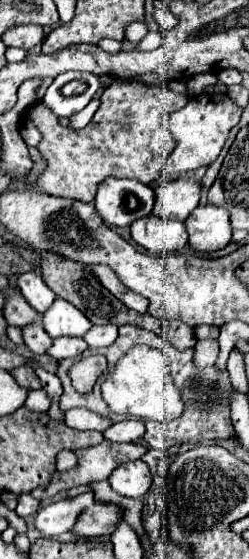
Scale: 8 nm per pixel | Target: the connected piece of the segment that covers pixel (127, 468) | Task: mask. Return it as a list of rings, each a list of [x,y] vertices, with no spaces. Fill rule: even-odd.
[[[137,459],[133,463],[125,463],[121,467],[117,467],[111,477],[109,477],[109,483],[111,487],[119,493],[119,491],[125,491],[125,493],[119,493],[119,495],[125,495],[125,497],[143,497],[151,483],[153,483],[153,477],[151,477],[151,471],[149,467]],[[139,491],[139,493],[137,493]]]

